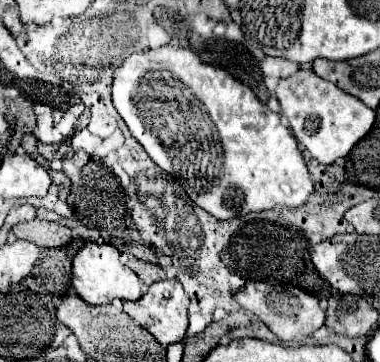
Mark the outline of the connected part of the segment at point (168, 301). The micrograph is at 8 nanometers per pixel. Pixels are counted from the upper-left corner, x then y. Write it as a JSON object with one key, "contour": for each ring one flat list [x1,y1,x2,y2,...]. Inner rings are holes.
{"contour":[[179,280,157,282,137,302,125,302,123,308,135,322,139,322,143,328,147,328,155,336,155,340,161,342,163,346,185,340,187,326,189,326,189,320,187,320,189,298,185,296,183,286,181,286]]}

